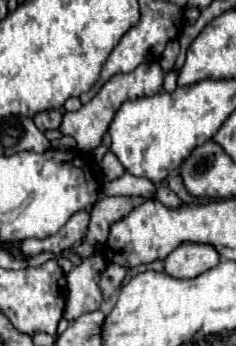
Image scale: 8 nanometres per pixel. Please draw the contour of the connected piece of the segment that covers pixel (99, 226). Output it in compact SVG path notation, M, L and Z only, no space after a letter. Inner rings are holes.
M102 196L96 206L92 208L92 218L90 218L90 226L88 226L88 234L84 236L84 242L92 244L92 246L102 246L108 238L108 228L112 222L124 218L132 208L140 206L142 202L146 202L146 198L142 196Z

